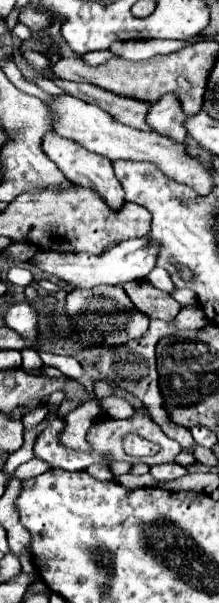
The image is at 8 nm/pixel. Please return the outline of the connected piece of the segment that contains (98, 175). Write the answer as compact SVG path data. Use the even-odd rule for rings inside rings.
M46 134L42 138L42 152L60 168L60 172L74 184L82 184L82 186L90 186L94 190L98 190L102 194L102 198L112 206L112 208L120 208L124 204L124 192L120 182L114 176L112 164L108 158L100 156L100 154L92 154L88 150L84 150L82 146L78 146L76 142L68 140L68 138L60 138L58 134Z

